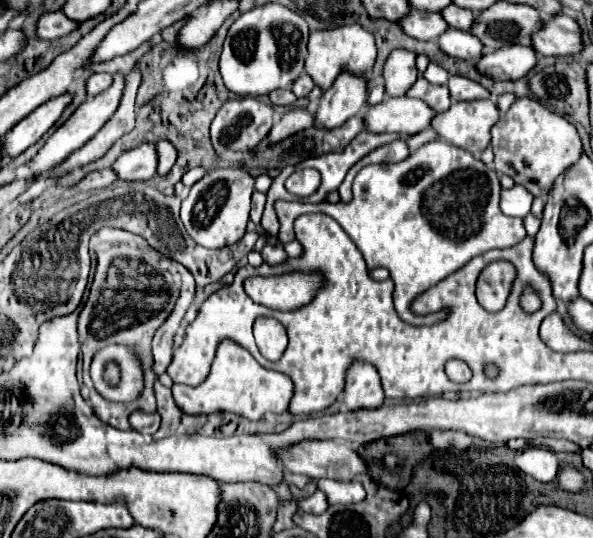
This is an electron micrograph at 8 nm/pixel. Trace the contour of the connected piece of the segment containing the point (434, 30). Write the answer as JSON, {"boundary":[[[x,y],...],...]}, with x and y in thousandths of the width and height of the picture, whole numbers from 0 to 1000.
{"boundary":[[[698,17],[688,32],[675,39],[685,65],[705,72],[705,76],[735,76],[752,54],[755,43],[749,43],[749,32],[742,24],[722,24]]]}

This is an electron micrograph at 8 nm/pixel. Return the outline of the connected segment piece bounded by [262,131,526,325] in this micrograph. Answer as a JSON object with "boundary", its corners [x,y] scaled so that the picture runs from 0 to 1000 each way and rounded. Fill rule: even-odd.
{"boundary":[[[607,243],[607,251],[600,251],[600,258],[594,258],[594,266],[587,266],[587,273],[580,273],[577,284],[519,292],[496,310],[479,310],[472,325],[459,336],[455,355],[450,357],[442,422],[452,437],[469,437],[469,444],[482,454],[496,441],[489,418],[506,396],[540,392],[563,403],[573,414],[573,422],[583,426],[587,441],[600,452],[624,504],[634,496],[651,496],[658,504],[666,530],[664,572],[671,578],[675,593],[691,604],[718,604],[722,589],[708,589],[691,574],[691,563],[708,545],[722,541],[739,522],[762,511],[766,504],[782,496],[793,481],[813,470],[830,463],[853,463],[877,452],[887,441],[887,429],[880,407],[853,403],[843,392],[840,385],[843,336],[836,318],[826,318],[793,281],[759,270],[749,258],[732,258],[712,270],[688,296],[675,299],[675,307],[621,307],[610,322],[600,325],[597,366],[590,377],[546,374],[556,355],[567,355],[573,348],[587,314],[604,296],[610,296],[634,273],[668,262],[669,249]],[[516,310],[530,310],[543,322],[543,344],[523,366],[499,366],[486,359],[479,336],[499,314]]]}

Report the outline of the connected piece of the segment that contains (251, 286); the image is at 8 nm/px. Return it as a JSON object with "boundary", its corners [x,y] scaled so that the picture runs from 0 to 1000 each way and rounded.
{"boundary":[[[499,504],[457,515],[418,515],[411,522],[411,541],[425,559],[445,571],[492,578],[519,567],[545,530],[546,517],[540,506]]]}

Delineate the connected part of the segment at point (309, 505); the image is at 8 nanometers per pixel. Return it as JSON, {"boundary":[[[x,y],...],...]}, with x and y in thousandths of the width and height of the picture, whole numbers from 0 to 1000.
{"boundary":[[[533,909],[519,928],[509,928],[509,931],[506,931],[506,946],[519,950],[519,954],[546,954],[546,950],[553,946],[550,920]]]}

